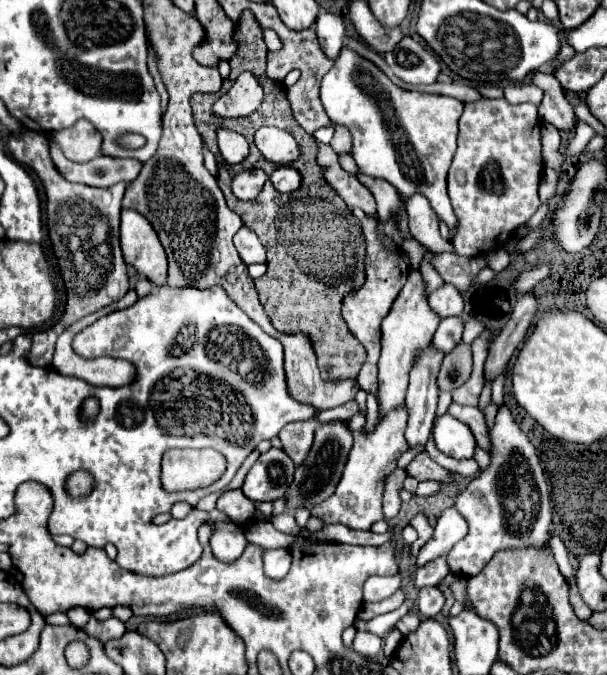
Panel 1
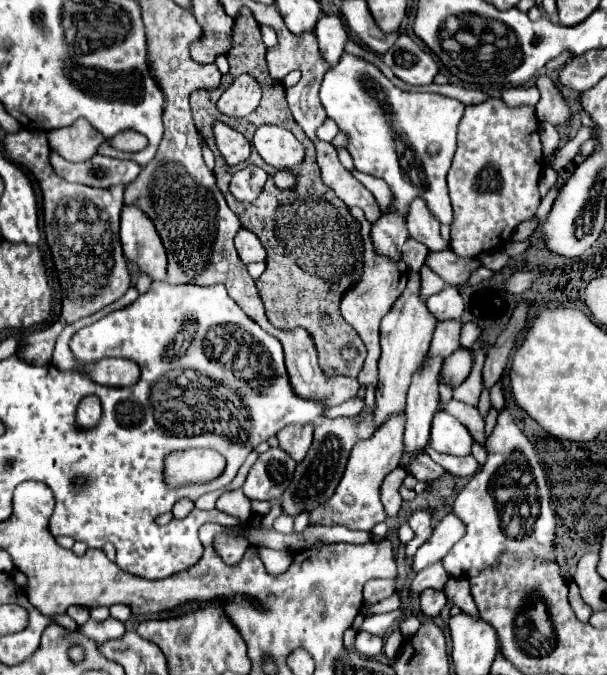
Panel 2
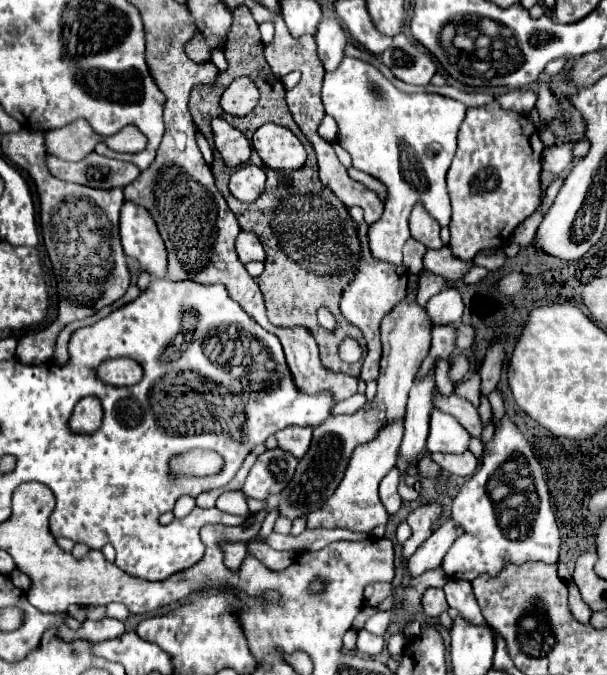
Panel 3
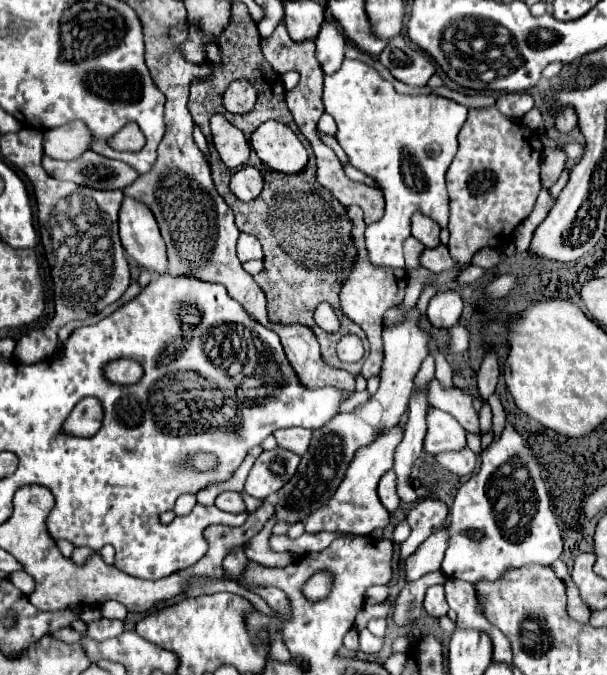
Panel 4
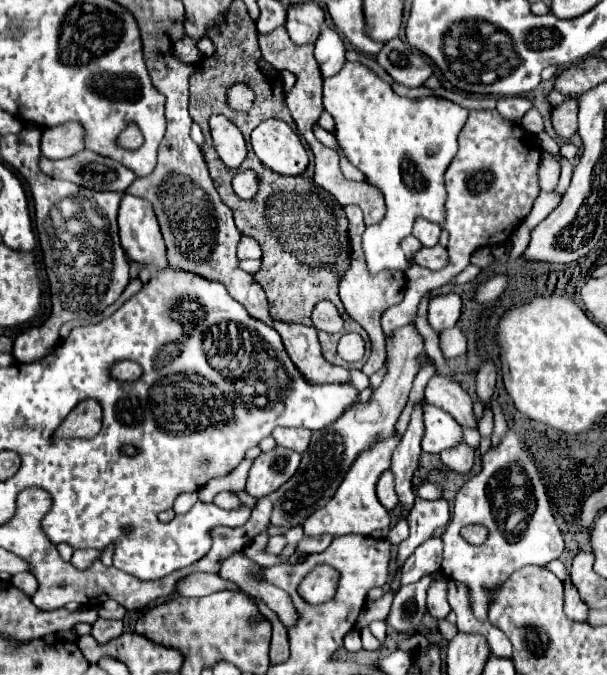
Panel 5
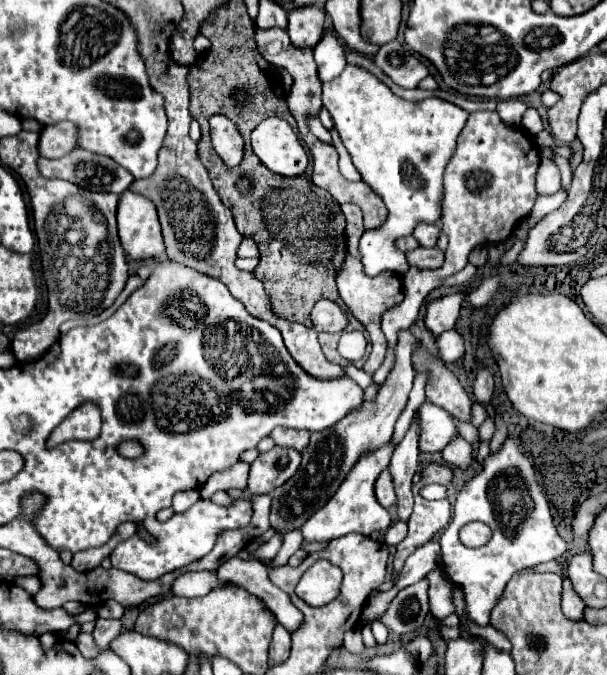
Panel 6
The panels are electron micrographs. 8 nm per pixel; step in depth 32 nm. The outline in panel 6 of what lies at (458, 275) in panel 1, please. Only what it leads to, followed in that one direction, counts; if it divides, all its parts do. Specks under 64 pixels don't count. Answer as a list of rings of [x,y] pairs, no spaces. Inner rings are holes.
[[[414,248],[406,252],[406,260],[410,266],[436,270],[444,262],[444,252],[440,252],[438,248]]]

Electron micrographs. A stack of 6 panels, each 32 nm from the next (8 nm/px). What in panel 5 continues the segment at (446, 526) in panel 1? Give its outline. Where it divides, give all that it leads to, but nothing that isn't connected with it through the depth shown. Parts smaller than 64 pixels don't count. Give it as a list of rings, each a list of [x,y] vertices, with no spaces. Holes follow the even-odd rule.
[[[430,538],[422,546],[418,546],[416,552],[402,566],[400,586],[412,584],[412,582],[420,580],[422,576],[440,570],[440,564],[442,564],[442,540]]]

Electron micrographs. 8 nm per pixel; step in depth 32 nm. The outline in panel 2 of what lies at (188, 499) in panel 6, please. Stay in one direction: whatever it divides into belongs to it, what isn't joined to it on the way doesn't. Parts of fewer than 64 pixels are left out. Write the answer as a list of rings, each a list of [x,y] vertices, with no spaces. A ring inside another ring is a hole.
[[[180,498],[180,500],[174,504],[172,514],[174,514],[174,518],[184,518],[192,508],[194,508],[194,502],[192,502],[192,500],[188,500],[188,498]]]

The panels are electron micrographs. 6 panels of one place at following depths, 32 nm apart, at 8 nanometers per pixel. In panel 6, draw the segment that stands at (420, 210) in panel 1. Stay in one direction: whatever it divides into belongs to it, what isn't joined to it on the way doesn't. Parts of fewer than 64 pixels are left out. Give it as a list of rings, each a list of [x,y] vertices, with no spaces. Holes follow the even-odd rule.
[[[420,224],[420,226],[416,226],[412,236],[420,242],[420,246],[432,248],[432,246],[436,246],[436,240],[440,236],[440,228],[434,224]]]

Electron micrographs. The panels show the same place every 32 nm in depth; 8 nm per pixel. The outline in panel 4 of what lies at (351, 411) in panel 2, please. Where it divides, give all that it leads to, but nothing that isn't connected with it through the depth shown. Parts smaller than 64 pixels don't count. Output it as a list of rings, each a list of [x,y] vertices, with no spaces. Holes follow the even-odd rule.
[[[364,390],[362,392],[356,391],[352,394],[352,396],[350,396],[348,400],[346,400],[346,402],[344,402],[344,404],[342,404],[342,406],[340,406],[340,413],[351,412],[352,410],[354,410],[354,408],[365,404],[368,399],[369,394],[367,390]]]

